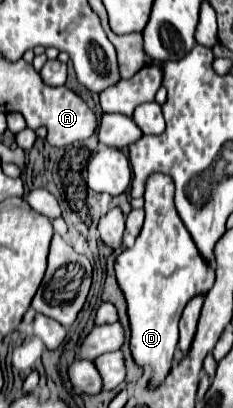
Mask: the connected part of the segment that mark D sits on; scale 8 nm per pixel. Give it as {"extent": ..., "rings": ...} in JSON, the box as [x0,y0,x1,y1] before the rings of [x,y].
{"extent":[115,173,215,385],"rings":[[[159,173],[149,177],[147,187],[145,187],[145,225],[143,225],[135,245],[131,249],[125,249],[115,259],[117,281],[125,293],[127,313],[129,313],[129,321],[131,321],[131,353],[133,353],[135,363],[145,367],[145,371],[151,373],[151,385],[159,385],[171,369],[175,345],[179,339],[177,325],[179,325],[179,319],[181,319],[181,313],[183,313],[187,301],[197,293],[209,291],[215,281],[215,273],[199,255],[191,235],[187,233],[181,217],[177,215],[173,201],[175,201],[175,183],[171,181],[171,177],[159,175]]]}

